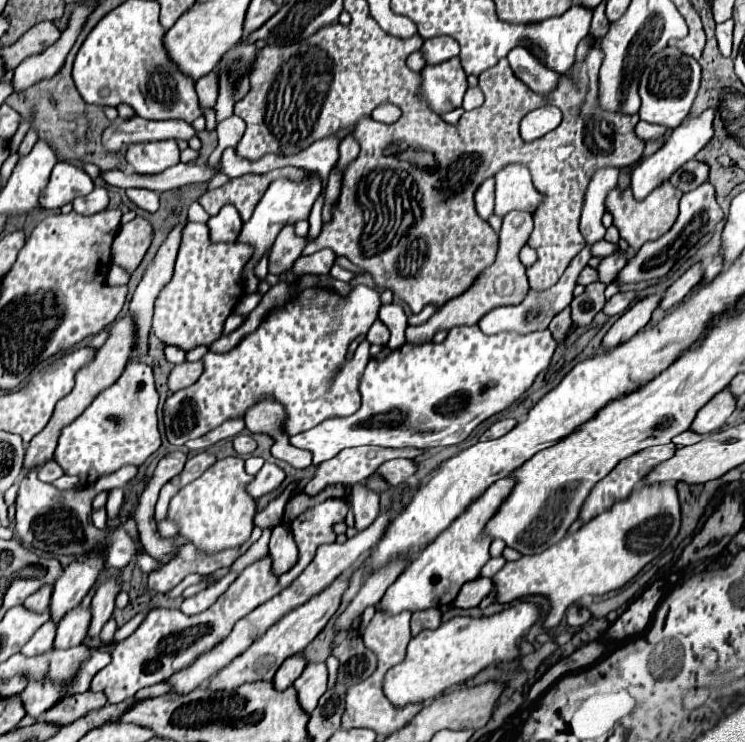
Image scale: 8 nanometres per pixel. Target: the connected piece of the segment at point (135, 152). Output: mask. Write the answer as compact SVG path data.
M175 141L137 143L127 149L127 163L143 175L155 175L179 163L179 147Z

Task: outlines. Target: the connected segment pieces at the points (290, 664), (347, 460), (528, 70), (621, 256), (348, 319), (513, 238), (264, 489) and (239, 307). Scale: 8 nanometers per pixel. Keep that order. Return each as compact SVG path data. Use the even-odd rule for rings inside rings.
M303 653L295 655L295 657L289 657L283 661L283 665L279 667L277 675L275 675L275 689L283 691L287 687L293 685L293 681L303 673L303 667L307 667L307 659L303 657Z
M371 445L343 449L339 455L335 455L333 459L319 465L315 477L303 487L303 493L313 497L319 491L323 491L325 487L335 485L335 483L353 487L355 483L369 479L383 461L397 459L397 457L415 459L423 451L425 449L417 449L417 447L391 449L391 447L371 447Z
M517 47L507 55L511 69L517 79L521 79L533 93L547 93L556 87L561 74L539 65L523 47Z
M623 251L613 253L613 255L605 257L605 259L601 259L601 263L599 263L599 267L597 267L597 271L599 271L599 279L597 279L597 281L605 283L605 285L613 283L615 277L619 275L619 271L621 271L623 267L625 267L625 253L623 253Z
M357 285L351 289L351 295L347 299L339 297L337 291L329 289L319 289L319 287L309 287L305 289L295 303L285 305L283 309L277 309L269 313L269 317L263 319L259 329L251 335L247 335L235 349L229 353L207 353L203 357L205 371L197 383L191 387L179 389L177 393L169 395L163 407L165 413L165 435L171 445L183 445L189 439L195 439L199 435L205 435L207 431L215 429L219 423L233 419L233 417L243 417L245 411L261 401L263 397L273 397L279 401L289 419L285 423L285 431L289 435L303 433L321 421L329 417L347 417L353 415L359 409L359 377L363 375L363 369L367 361L347 361L347 347L357 335L365 335L373 321L377 319L377 311L381 307L379 291Z
M511 211L503 217L503 227L499 231L499 251L495 257L495 263L491 267L485 267L479 277L473 281L473 285L457 299L451 299L445 307L441 307L427 323L419 327L407 327L407 343L427 343L433 339L433 335L439 329L449 331L457 325L477 325L477 321L489 313L491 309L499 305L517 305L525 299L529 291L525 267L519 261L519 251L527 243L529 235L533 231L533 217L527 215L527 211Z
M265 463L261 467L261 471L253 477L253 481L247 485L247 493L253 499L259 499L259 497L271 493L275 487L279 487L283 479L285 479L285 473L279 467L275 467L273 463Z
M246 293L235 306L234 313L247 316L261 301L262 294Z

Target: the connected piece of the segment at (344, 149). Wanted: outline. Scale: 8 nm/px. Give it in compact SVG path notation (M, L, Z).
M349 135L349 137L345 137L343 141L341 141L341 147L339 147L339 163L337 163L337 167L343 171L357 155L359 155L359 143L357 143L357 139L353 137L353 135Z

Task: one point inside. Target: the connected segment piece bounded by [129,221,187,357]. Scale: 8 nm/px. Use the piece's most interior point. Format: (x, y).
(160, 271)

